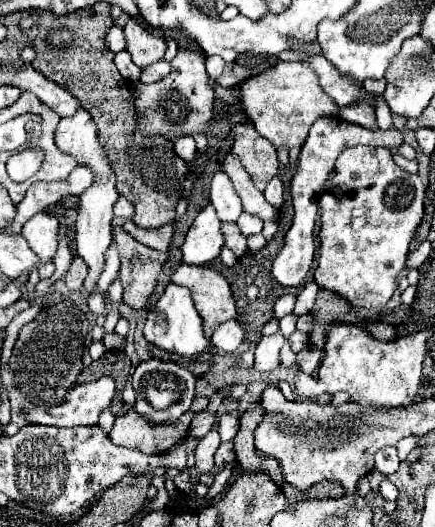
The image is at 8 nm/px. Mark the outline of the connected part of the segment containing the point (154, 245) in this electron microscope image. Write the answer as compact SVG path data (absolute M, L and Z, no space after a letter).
M131 219L123 223L123 229L133 237L137 239L139 243L151 247L151 249L159 249L159 251L167 251L169 243L171 243L171 235L173 235L173 223L171 225L165 225L165 227L159 227L155 231L147 231L143 227L137 227Z

